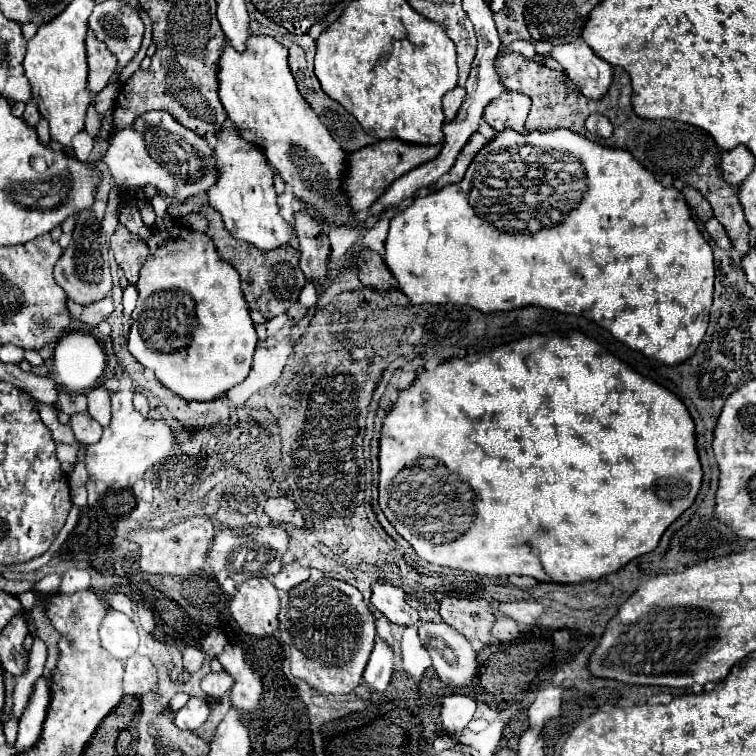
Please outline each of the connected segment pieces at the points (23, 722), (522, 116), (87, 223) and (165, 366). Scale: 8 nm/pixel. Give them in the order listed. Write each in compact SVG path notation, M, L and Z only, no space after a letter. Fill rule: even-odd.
M41 676L37 678L33 686L33 694L19 718L19 736L15 742L17 752L27 752L39 740L47 704L49 704L49 688L47 688L47 680Z
M503 92L497 100L489 102L485 108L485 122L493 130L513 128L517 132L525 132L525 120L529 114L531 102L521 92Z
M95 138L95 146L93 152L89 156L91 166L95 166L101 172L101 182L97 186L97 194L95 194L95 202L89 210L83 210L77 216L77 224L75 224L75 232L73 232L73 240L69 242L69 246L65 248L65 254L59 258L57 266L55 266L55 282L67 292L67 298L85 306L85 304L93 304L97 300L103 300L109 292L111 292L111 272L109 272L109 258L107 258L107 242L105 242L105 232L101 230L101 220L105 214L105 206L107 206L107 198L111 190L105 190L105 180L111 180L109 170L105 170L103 162L99 162L103 158L107 150L107 142L103 138Z
M155 196L151 200L151 206L155 208L155 214L157 214L157 220L151 228L151 234L147 238L147 246L149 246L149 256L145 260L145 264L141 266L141 274L139 274L139 280L137 280L137 292L139 292L139 298L137 298L137 306L131 314L131 332L129 332L129 352L149 370L155 372L155 376L161 380L163 386L167 386L169 390L173 390L175 394L179 394L181 398L187 398L187 400L199 400L199 402L209 402L209 400L215 400L219 396L223 396L229 388L237 386L239 382L243 382L251 370L251 358L253 358L253 352L255 352L255 346L257 346L257 332L255 332L255 326L253 326L253 320L249 316L249 306L241 294L241 280L239 280L239 274L237 270L233 270L233 266L229 266L227 262L223 262L213 246L213 240L203 234L203 232L193 232L191 228L183 226L183 224L173 224L169 222L165 226L165 230L161 230L161 218L171 218L171 214L167 212L167 206L165 206L165 200L163 196Z

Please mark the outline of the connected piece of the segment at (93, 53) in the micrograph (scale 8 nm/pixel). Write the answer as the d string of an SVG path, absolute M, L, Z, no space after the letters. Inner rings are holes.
M87 28L85 48L87 48L87 64L89 64L89 90L91 94L99 94L115 74L117 58L113 58L109 48L103 42L99 42L89 28Z

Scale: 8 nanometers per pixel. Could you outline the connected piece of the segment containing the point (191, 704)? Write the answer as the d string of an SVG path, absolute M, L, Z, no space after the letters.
M191 698L177 714L175 724L183 730L197 730L209 718L209 702L203 698Z

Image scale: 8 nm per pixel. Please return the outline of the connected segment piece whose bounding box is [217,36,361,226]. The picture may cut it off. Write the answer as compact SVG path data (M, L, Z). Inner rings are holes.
M251 36L247 42L247 50L237 54L229 42L221 54L219 62L219 98L227 116L235 126L243 132L243 138L255 146L259 146L267 162L279 172L283 182L289 186L297 202L309 202L309 206L317 206L321 214L325 214L325 222L333 222L335 226L359 226L361 220L349 210L349 200L345 198L345 190L341 190L341 174L345 174L347 154L345 150L331 138L329 130L317 118L313 108L299 94L295 80L289 72L287 50L271 36Z

